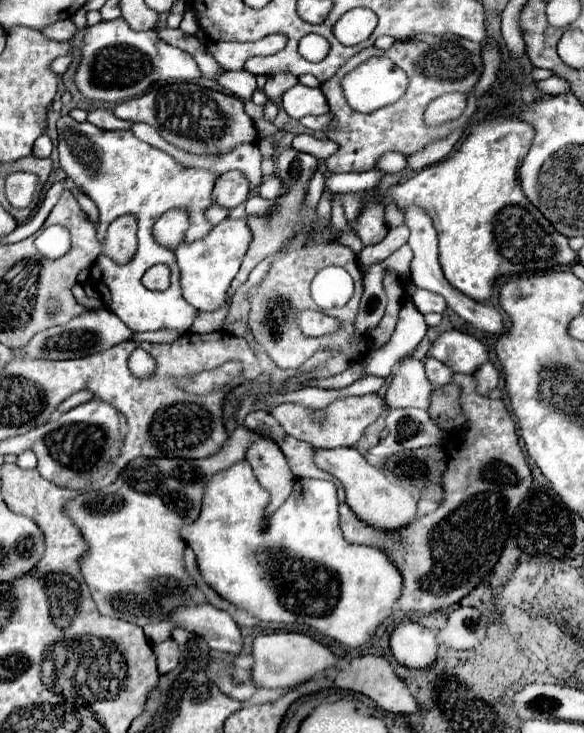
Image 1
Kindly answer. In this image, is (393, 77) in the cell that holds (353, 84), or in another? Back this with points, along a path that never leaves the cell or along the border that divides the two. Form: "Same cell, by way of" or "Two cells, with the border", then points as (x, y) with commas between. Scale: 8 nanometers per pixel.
Same cell, by way of (373, 79)

